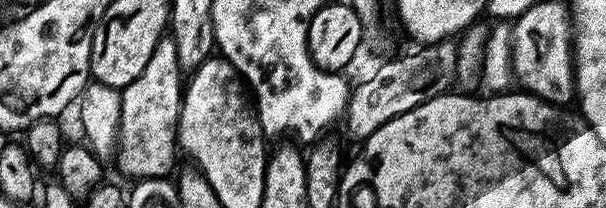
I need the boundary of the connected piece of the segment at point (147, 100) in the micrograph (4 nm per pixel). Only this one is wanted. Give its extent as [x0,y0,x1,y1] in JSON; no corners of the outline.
[116,38,184,181]

